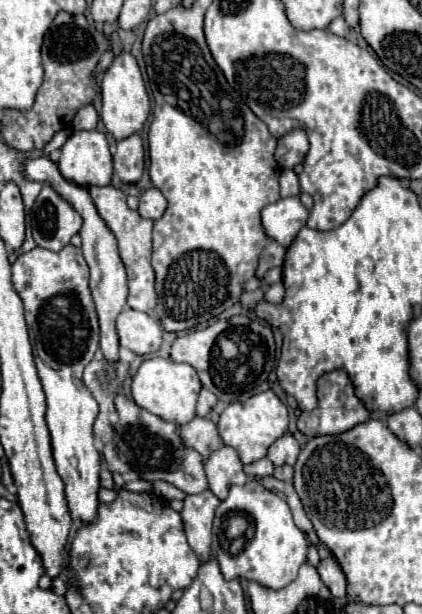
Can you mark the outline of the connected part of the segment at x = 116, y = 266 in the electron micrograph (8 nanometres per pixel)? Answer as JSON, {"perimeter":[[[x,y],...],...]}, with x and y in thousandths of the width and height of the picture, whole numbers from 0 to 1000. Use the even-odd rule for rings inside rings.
{"perimeter":[[[107,254],[69,257],[59,267],[59,287],[73,293],[88,293],[88,296],[102,296],[102,293],[116,296],[197,352],[197,371],[187,378],[197,388],[192,407],[197,407],[197,417],[216,440],[211,466],[216,466],[216,479],[220,479],[220,492],[225,492],[235,531],[239,531],[239,570],[258,590],[277,590],[282,586],[282,554],[277,554],[277,541],[273,541],[273,521],[301,492],[301,450],[296,450],[296,433],[291,433],[282,407],[277,407],[277,391],[273,391],[268,378],[249,368],[249,358],[230,349],[220,326],[211,322],[211,309],[201,303],[182,303],[164,293],[149,293],[130,264],[121,264]]]}

